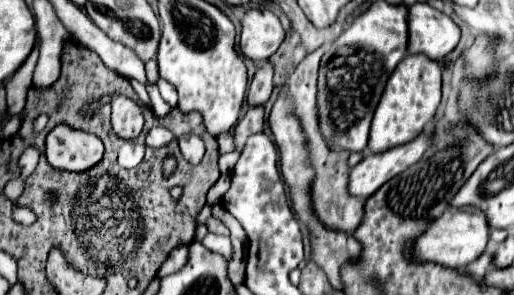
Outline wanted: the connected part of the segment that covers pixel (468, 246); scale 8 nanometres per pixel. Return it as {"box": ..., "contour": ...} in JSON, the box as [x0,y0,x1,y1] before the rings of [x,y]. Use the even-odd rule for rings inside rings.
{"box":[410,208,490,270],"contour":[[[448,208],[414,242],[410,252],[416,252],[416,260],[428,260],[428,262],[436,262],[448,268],[462,270],[484,252],[488,238],[490,238],[490,226],[486,224],[486,216],[482,216],[482,212],[478,210],[468,212],[468,208]]]}

